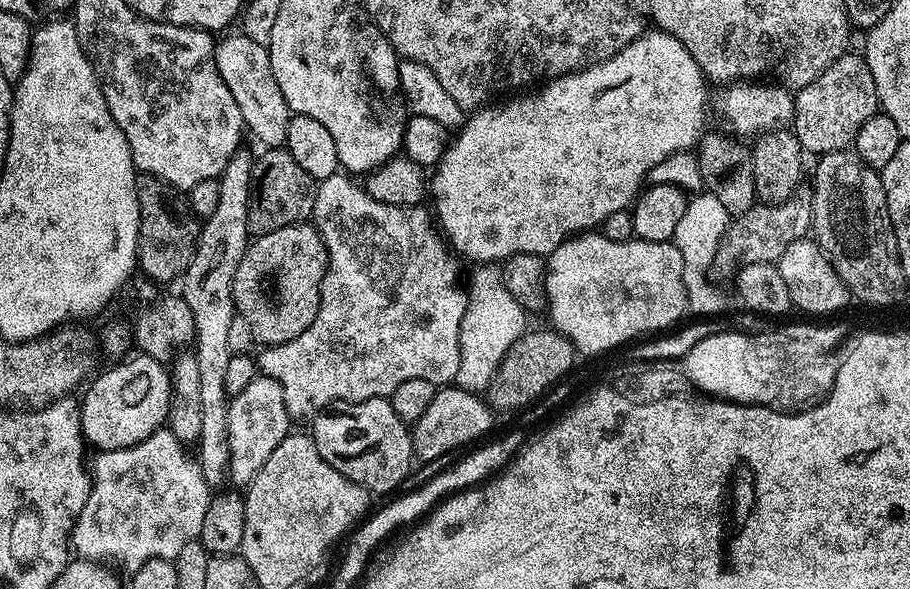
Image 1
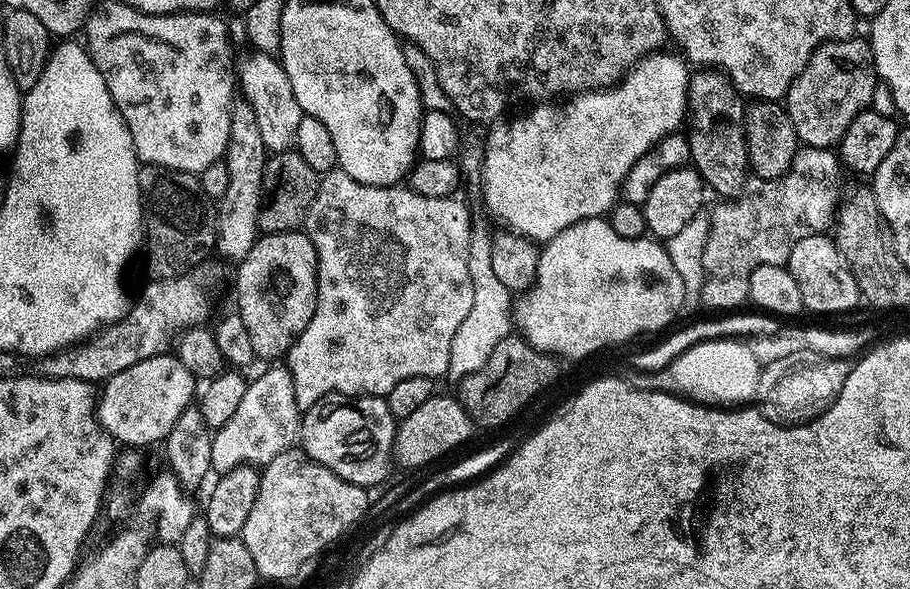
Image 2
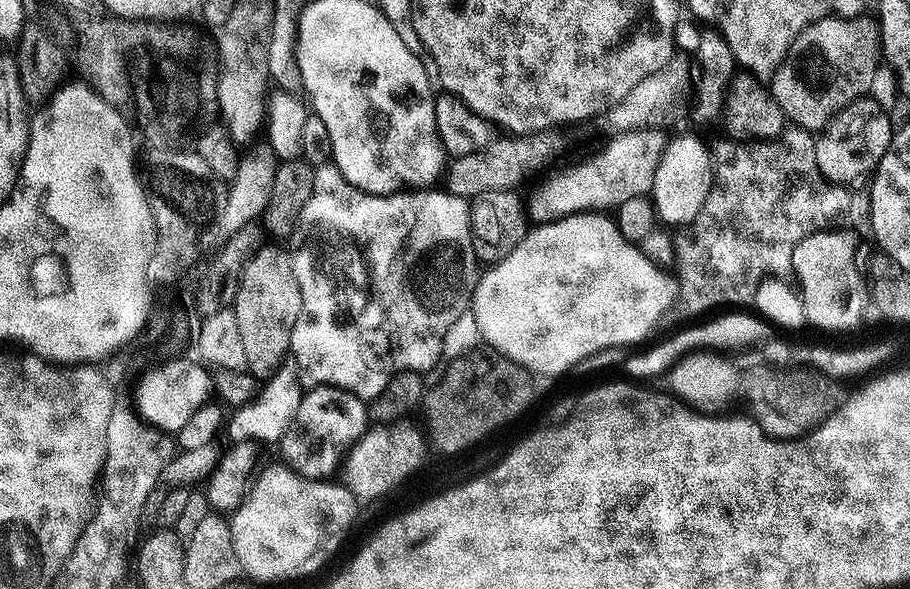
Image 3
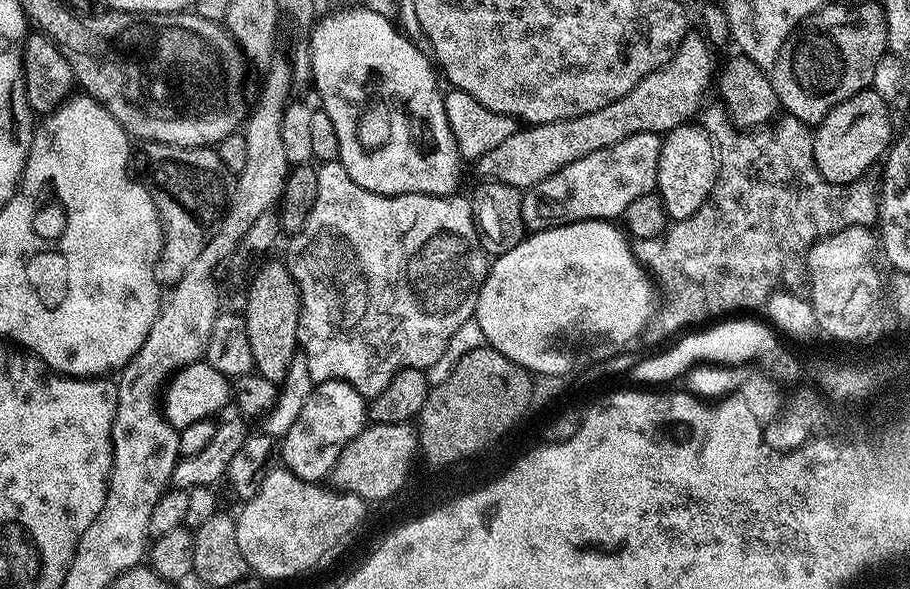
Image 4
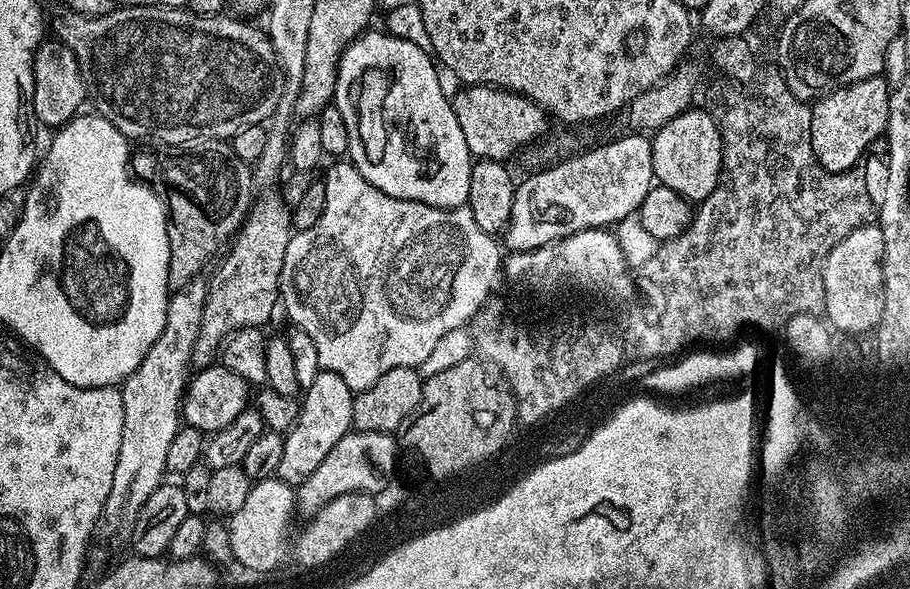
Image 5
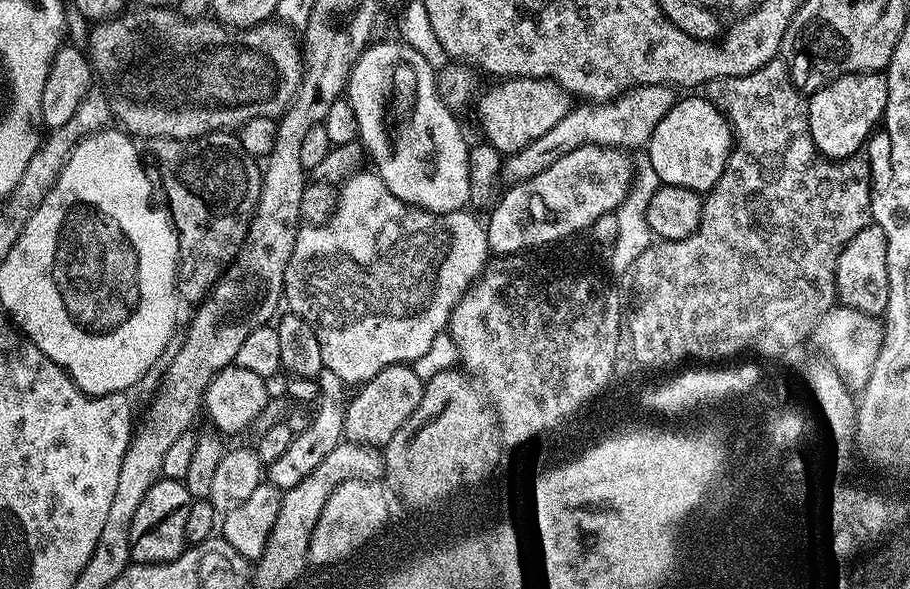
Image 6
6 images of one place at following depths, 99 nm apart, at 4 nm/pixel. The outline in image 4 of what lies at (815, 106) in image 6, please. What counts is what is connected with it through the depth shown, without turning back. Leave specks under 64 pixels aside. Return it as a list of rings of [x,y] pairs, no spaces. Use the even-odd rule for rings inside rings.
[[[865,90],[863,92],[859,92],[858,94],[854,94],[850,98],[846,98],[842,103],[840,103],[838,106],[834,106],[825,114],[823,120],[821,120],[819,124],[815,125],[814,135],[812,137],[814,162],[818,166],[818,170],[822,174],[822,178],[826,178],[832,184],[852,184],[854,183],[854,181],[861,179],[861,177],[865,175],[864,171],[866,171],[867,168],[870,167],[876,159],[878,159],[877,161],[879,161],[881,157],[883,157],[885,153],[887,153],[890,145],[894,140],[894,132],[892,136],[892,116],[890,113],[888,113],[888,110],[890,110],[890,104],[882,99],[882,97],[880,97],[876,91]]]

